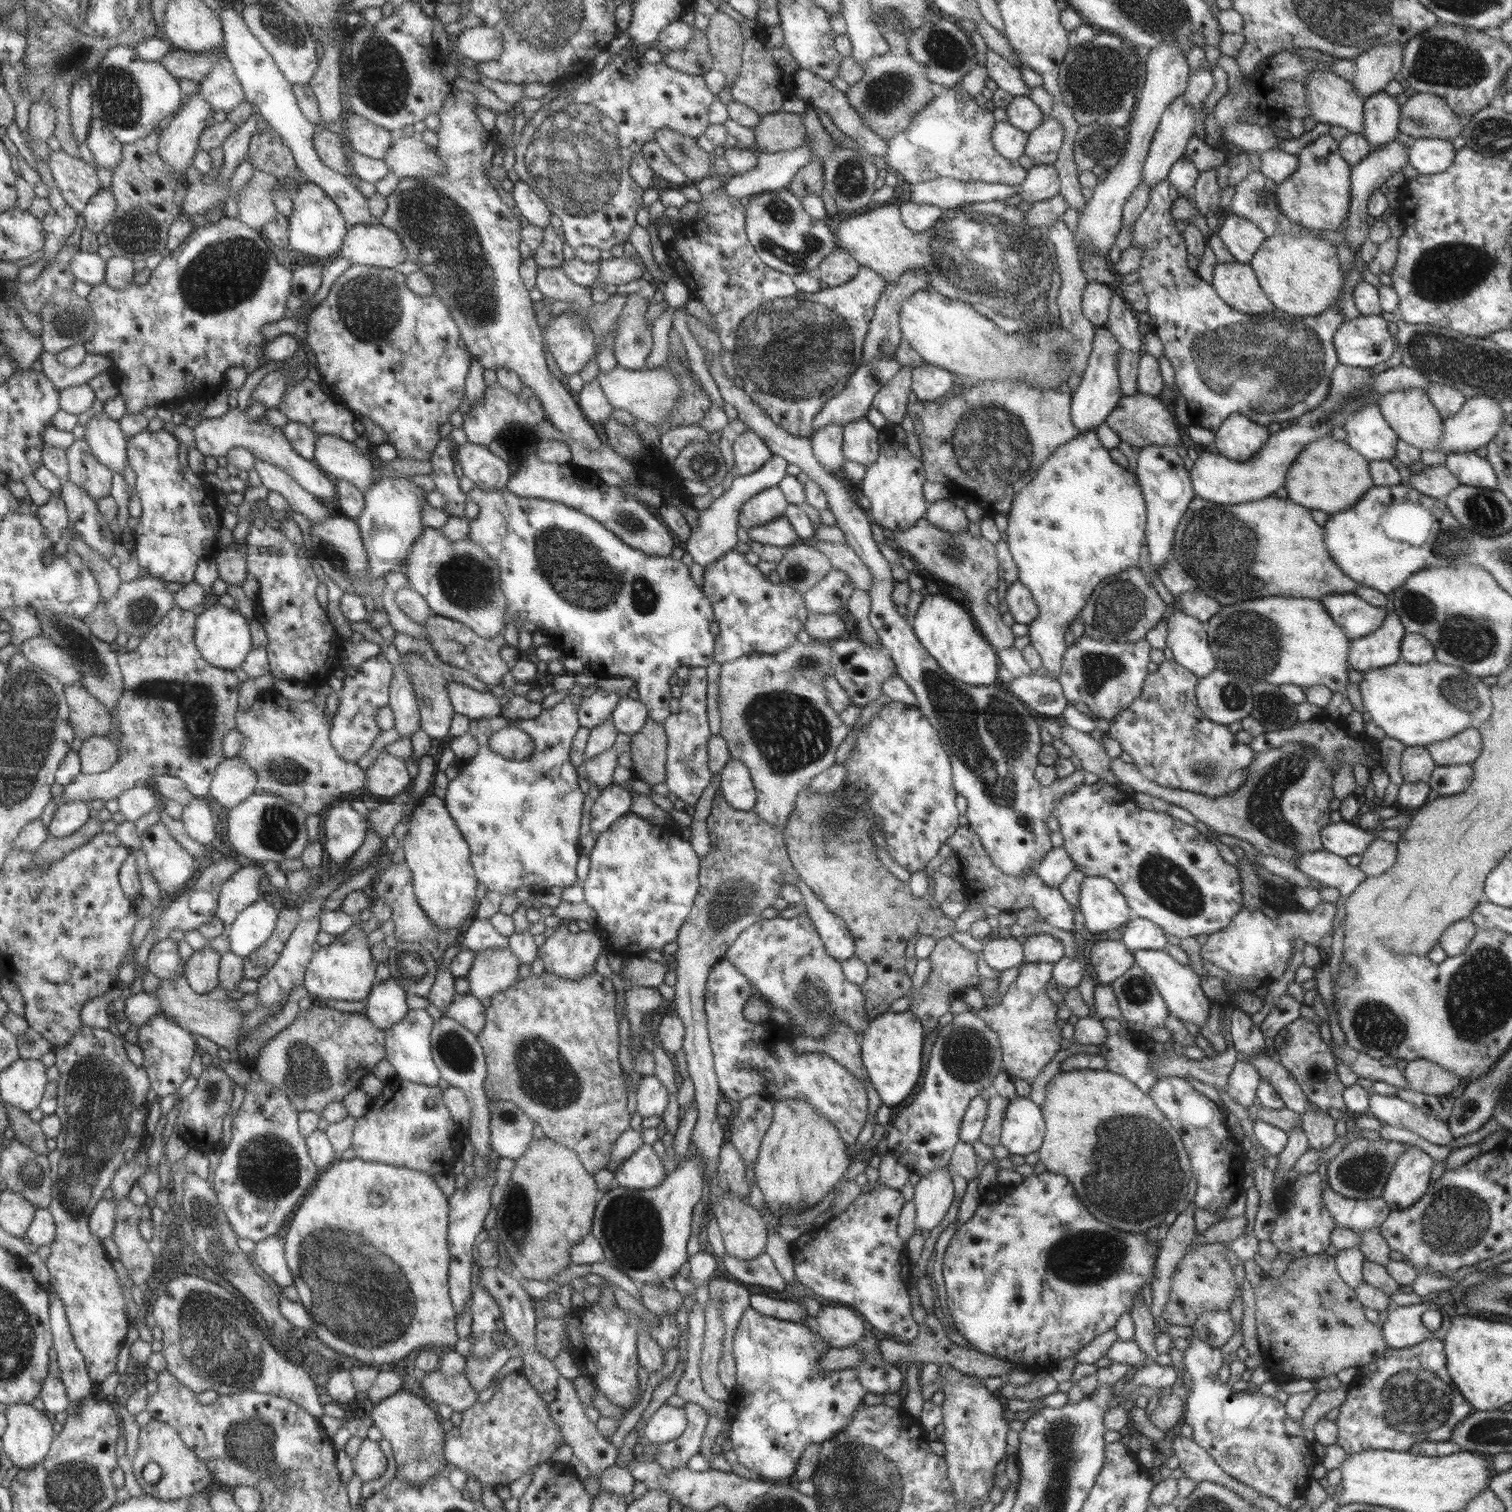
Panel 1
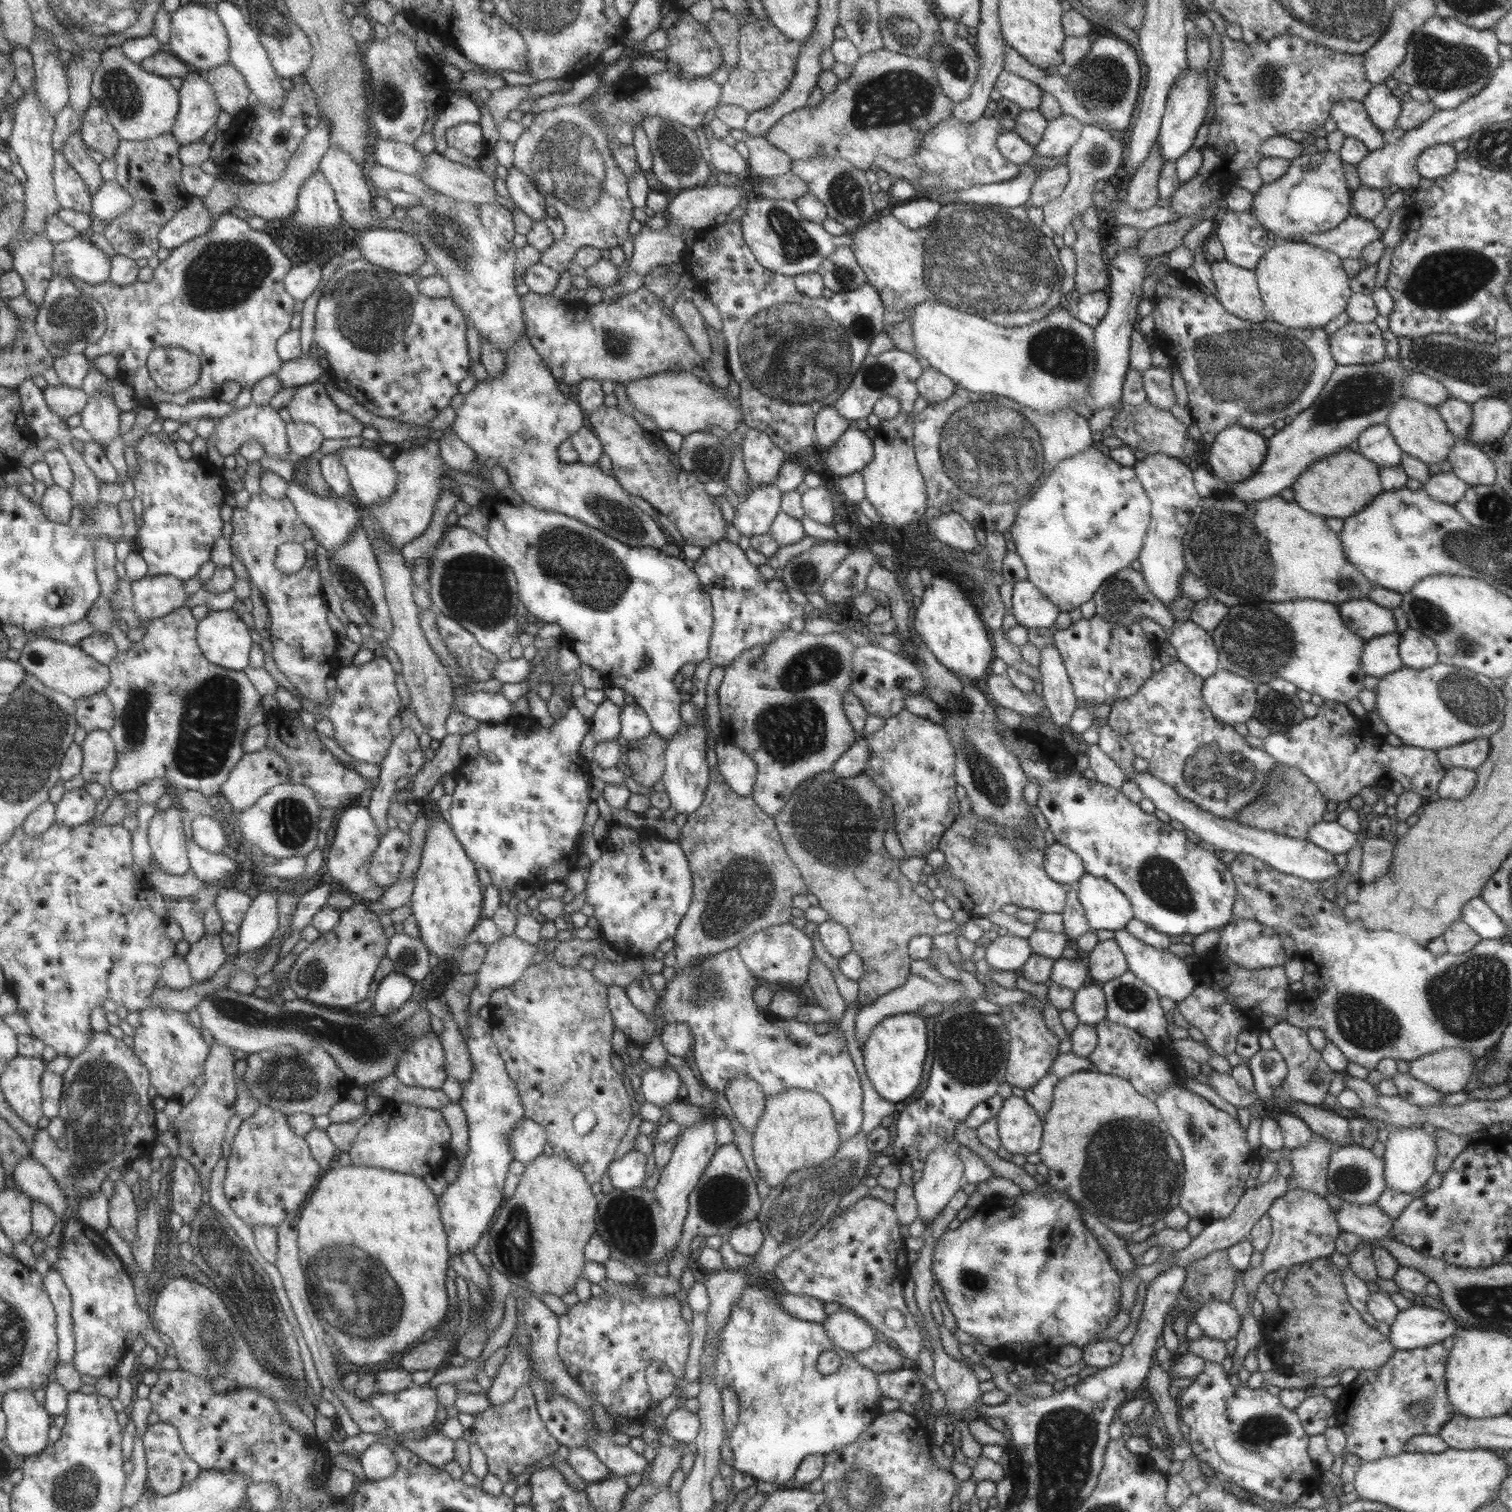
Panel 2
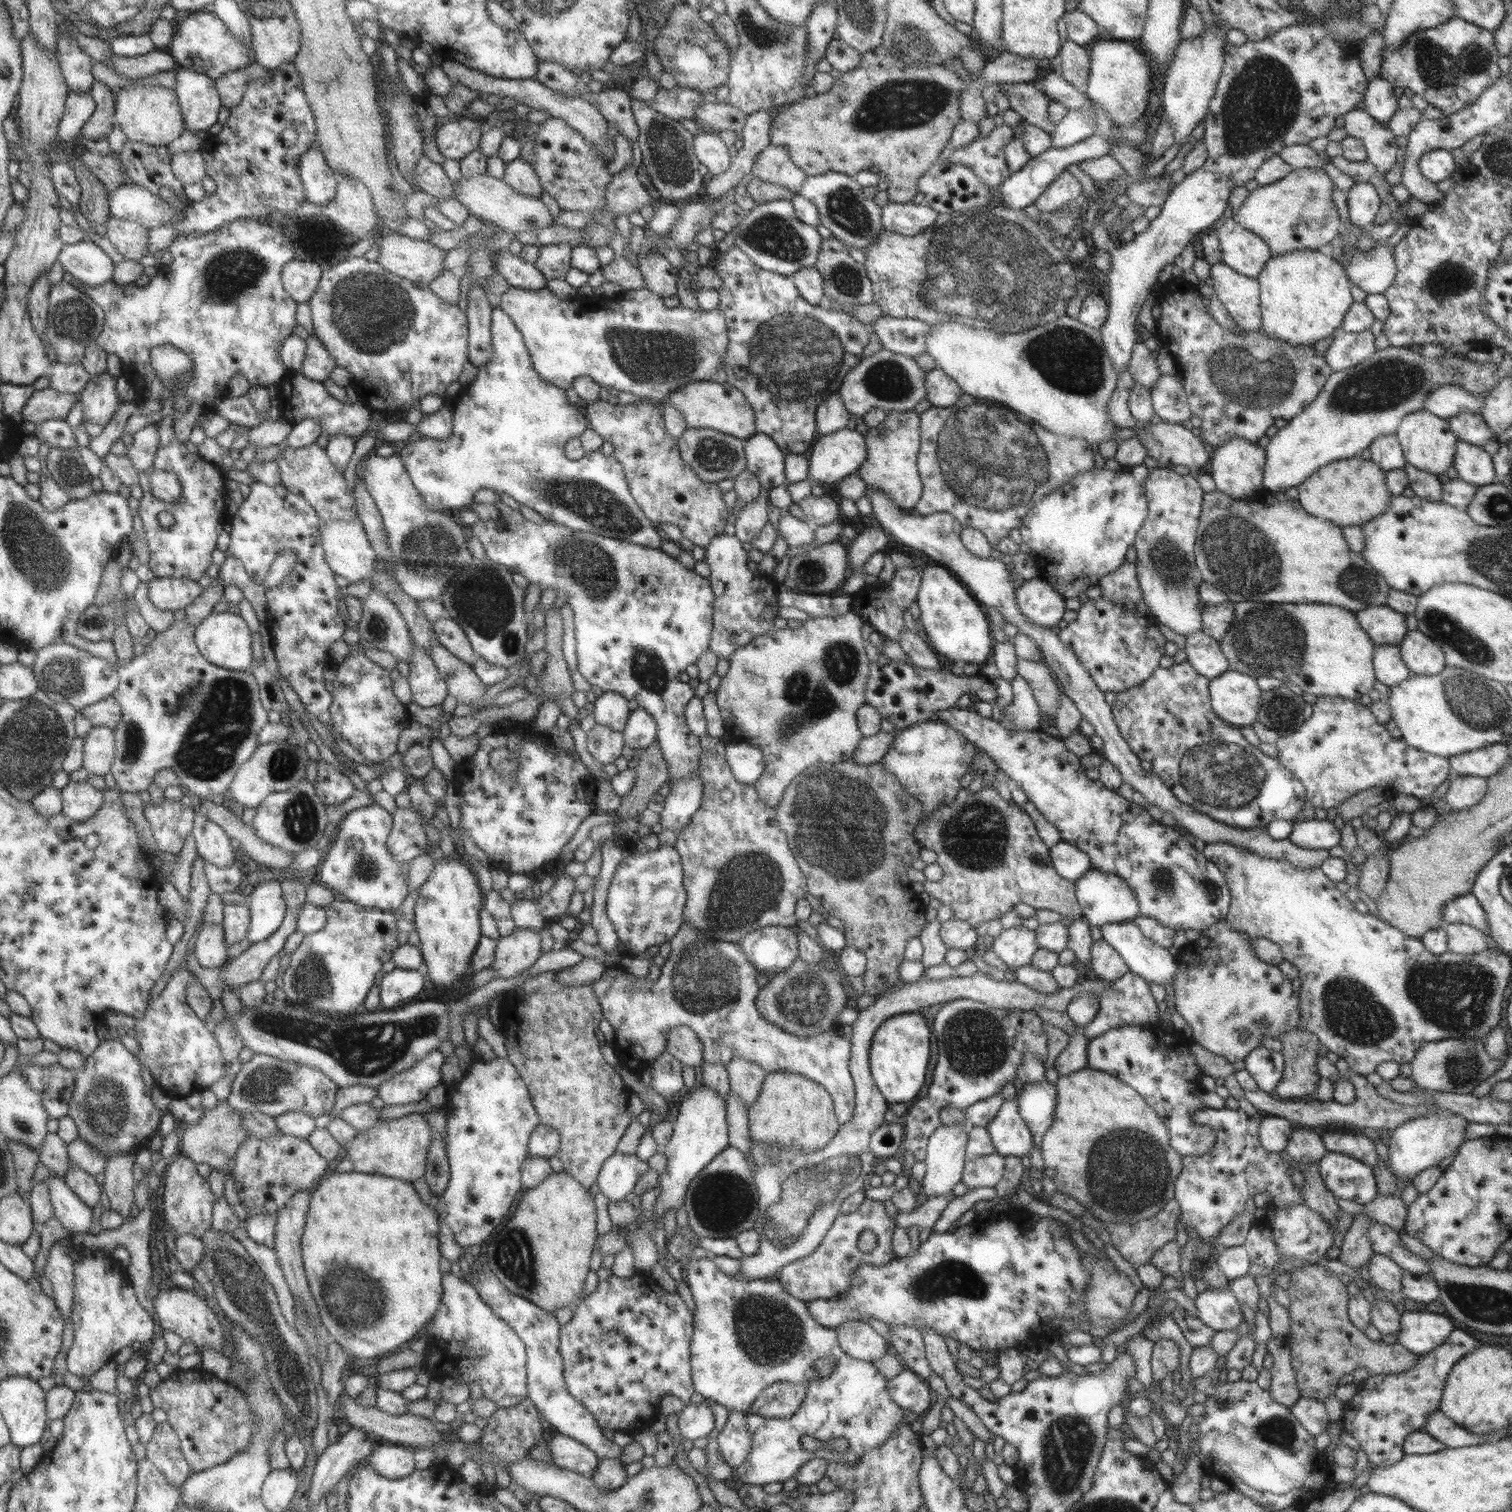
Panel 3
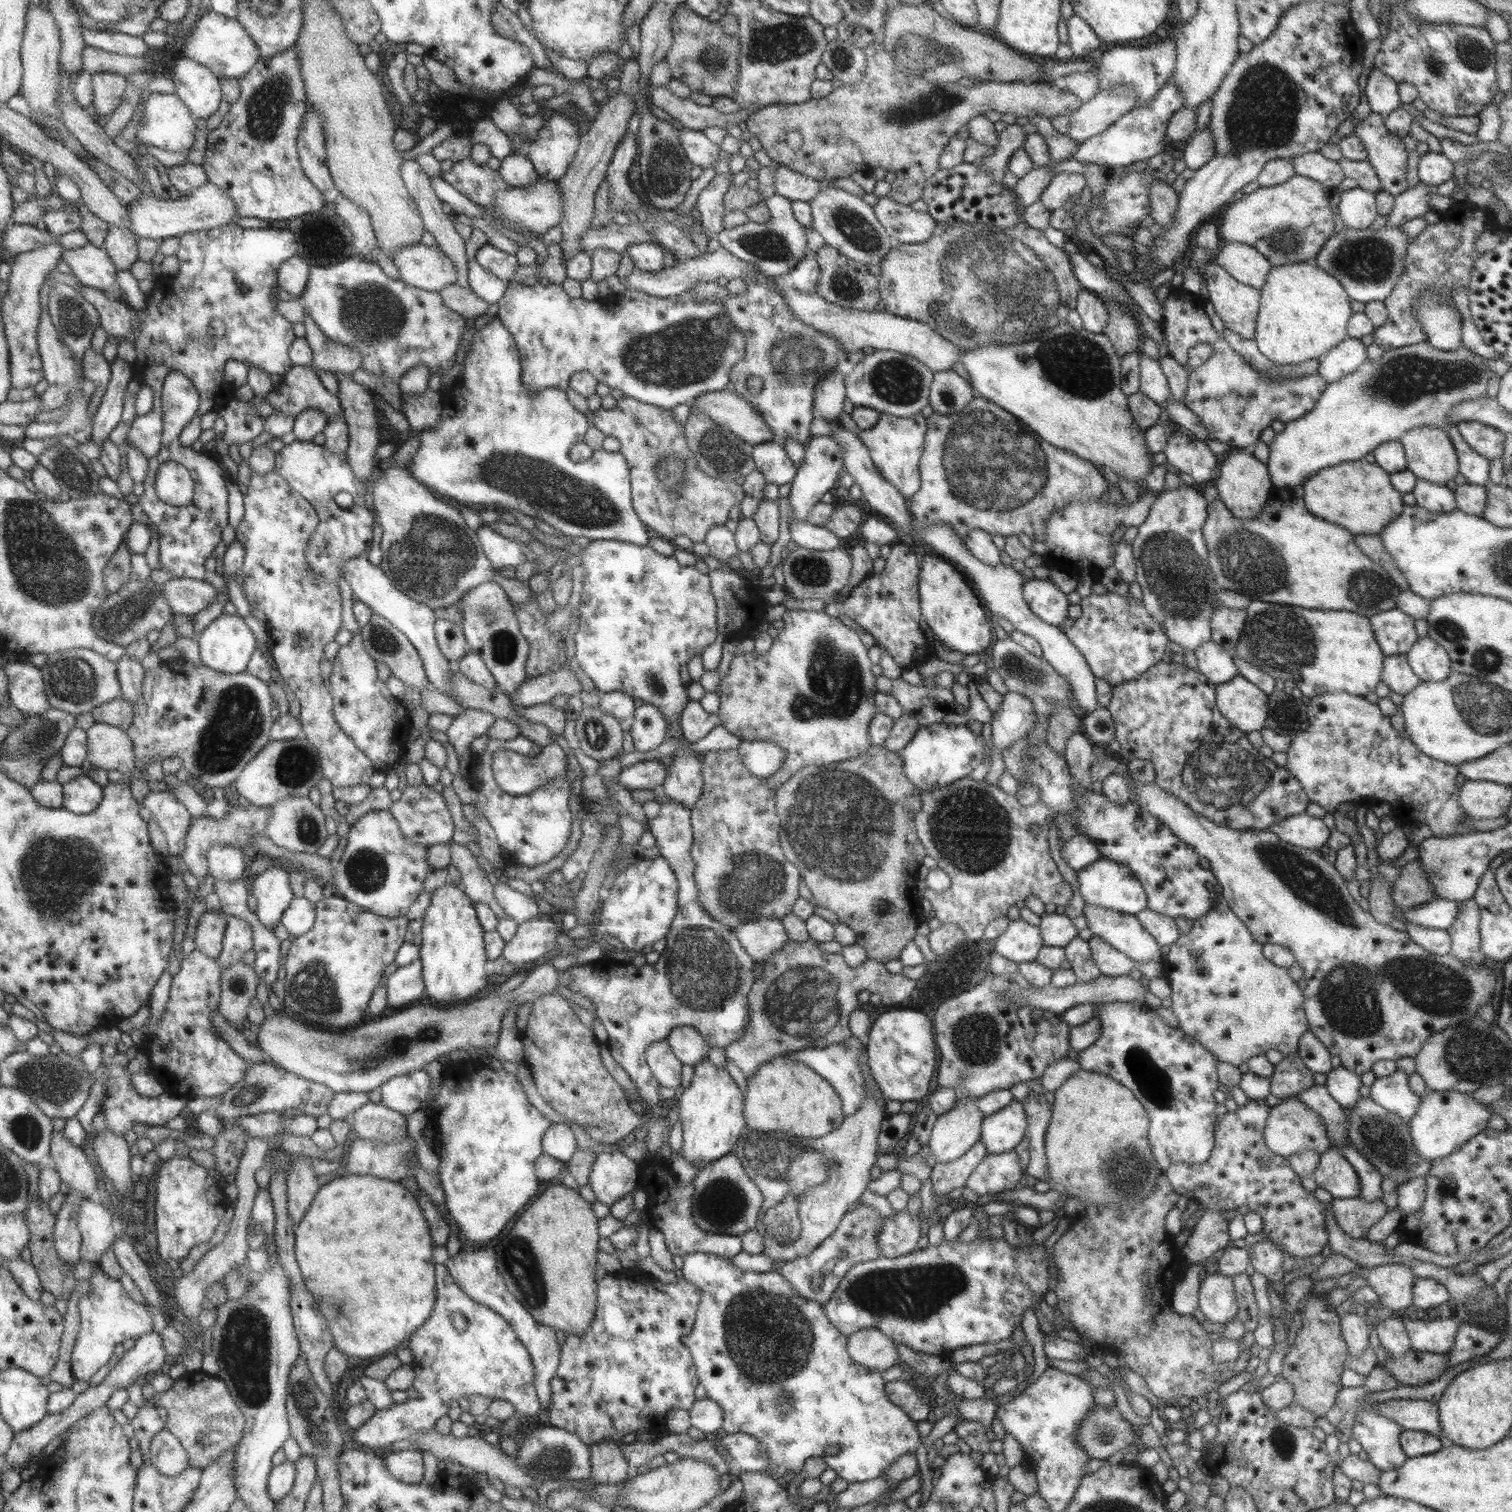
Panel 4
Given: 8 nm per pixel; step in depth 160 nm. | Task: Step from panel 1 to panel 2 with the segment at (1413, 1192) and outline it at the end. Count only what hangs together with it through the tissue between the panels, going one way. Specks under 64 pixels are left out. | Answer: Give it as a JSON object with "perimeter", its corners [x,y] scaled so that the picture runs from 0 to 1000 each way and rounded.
{"perimeter":[[[929,745],[918,749],[915,762],[915,782],[923,788],[933,790],[942,784],[944,780],[949,775],[948,767],[950,763],[950,753],[945,746]]]}

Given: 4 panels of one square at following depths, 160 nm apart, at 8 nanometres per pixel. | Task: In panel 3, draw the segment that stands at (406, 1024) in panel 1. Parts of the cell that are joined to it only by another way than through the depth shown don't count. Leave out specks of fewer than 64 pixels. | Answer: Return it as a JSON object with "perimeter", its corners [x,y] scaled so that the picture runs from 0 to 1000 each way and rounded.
{"perimeter":[[[286,694],[280,701],[276,701],[273,705],[249,718],[249,724],[257,731],[278,728],[288,718],[292,716],[291,706],[294,701],[291,695]]]}

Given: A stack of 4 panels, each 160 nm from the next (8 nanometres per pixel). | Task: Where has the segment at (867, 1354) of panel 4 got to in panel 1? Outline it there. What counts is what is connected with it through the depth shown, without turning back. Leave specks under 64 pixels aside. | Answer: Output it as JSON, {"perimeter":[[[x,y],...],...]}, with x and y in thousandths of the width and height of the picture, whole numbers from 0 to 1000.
{"perimeter":[[[543,864],[539,870],[540,882],[549,892],[562,891],[568,888],[571,883],[571,872],[563,864]]]}

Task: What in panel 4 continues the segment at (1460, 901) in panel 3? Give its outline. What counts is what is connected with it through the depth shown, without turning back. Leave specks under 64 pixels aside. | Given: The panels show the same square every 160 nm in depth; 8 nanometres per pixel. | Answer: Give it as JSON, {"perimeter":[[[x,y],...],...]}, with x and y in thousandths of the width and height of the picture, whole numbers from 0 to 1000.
{"perimeter":[[[950,593],[930,602],[928,605],[932,611],[954,615],[961,610],[965,601],[966,596]]]}

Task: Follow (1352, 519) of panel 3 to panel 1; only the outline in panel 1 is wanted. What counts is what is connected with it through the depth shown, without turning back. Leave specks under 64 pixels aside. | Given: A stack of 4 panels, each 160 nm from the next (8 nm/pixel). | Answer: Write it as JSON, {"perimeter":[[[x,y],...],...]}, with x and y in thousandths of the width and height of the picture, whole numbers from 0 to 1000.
{"perimeter":[[[882,289],[873,290],[863,294],[850,314],[852,330],[865,337],[883,340],[896,333],[909,320],[905,314],[905,305],[890,292]]]}

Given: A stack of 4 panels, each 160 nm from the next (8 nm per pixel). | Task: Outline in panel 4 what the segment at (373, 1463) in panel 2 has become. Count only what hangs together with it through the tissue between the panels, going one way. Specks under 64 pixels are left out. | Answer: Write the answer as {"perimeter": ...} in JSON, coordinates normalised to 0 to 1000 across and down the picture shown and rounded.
{"perimeter":[[[256,959],[253,963],[257,975],[268,981],[276,981],[280,976],[279,961],[276,959]]]}

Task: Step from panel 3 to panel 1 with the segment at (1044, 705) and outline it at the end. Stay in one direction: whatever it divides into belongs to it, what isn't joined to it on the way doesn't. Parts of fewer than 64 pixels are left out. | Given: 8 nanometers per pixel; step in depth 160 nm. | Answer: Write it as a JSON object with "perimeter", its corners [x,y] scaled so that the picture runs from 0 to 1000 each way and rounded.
{"perimeter":[[[612,342],[608,343],[599,351],[591,351],[591,353],[593,360],[599,365],[601,365],[601,368],[608,372],[609,376],[638,392],[640,396],[638,399],[640,403],[659,432],[670,427],[669,417],[662,411],[659,403],[652,397],[653,390],[658,390],[660,384],[660,372],[657,360],[649,354],[643,355],[640,351],[636,353],[629,353],[621,351],[614,347]]]}

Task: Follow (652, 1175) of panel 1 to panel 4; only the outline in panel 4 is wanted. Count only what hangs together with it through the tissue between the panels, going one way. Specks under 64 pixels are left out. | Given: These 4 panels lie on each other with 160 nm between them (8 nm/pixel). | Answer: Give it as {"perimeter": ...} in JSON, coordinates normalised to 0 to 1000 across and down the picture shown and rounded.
{"perimeter":[[[411,762],[395,764],[390,774],[390,784],[394,794],[403,798],[422,784],[423,772]]]}

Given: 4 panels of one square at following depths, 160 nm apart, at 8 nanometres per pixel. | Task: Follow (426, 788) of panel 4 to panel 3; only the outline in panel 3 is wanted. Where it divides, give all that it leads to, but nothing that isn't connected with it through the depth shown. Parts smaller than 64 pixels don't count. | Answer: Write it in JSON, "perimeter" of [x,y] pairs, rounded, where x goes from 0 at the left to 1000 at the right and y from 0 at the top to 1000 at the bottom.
{"perimeter":[[[261,534],[255,560],[262,569],[269,572],[280,562],[283,556],[278,547],[281,544],[282,542],[278,537],[274,537],[272,534]]]}

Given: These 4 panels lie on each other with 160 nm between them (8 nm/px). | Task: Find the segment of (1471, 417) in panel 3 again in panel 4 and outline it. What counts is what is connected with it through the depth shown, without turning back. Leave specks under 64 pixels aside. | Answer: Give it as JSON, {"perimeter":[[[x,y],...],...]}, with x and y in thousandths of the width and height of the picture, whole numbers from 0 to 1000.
{"perimeter":[[[972,278],[964,278],[962,281],[967,290],[972,294],[972,296],[975,298],[978,302],[985,305],[993,302],[995,286],[992,284]]]}

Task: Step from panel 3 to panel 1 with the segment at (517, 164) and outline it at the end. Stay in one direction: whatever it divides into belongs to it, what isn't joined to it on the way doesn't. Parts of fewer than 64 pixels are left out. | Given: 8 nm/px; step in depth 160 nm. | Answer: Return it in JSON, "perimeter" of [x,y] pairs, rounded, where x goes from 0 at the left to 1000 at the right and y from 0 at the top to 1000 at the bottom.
{"perimeter":[[[346,120],[339,121],[340,136],[343,139],[343,142],[349,146],[350,149],[360,151],[363,149],[364,140],[362,134],[358,132]]]}

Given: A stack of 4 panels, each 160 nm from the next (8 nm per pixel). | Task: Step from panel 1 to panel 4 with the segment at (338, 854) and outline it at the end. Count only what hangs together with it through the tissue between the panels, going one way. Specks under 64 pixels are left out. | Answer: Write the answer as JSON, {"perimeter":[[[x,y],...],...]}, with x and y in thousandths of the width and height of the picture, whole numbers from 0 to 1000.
{"perimeter":[[[247,536],[239,540],[236,544],[231,545],[229,552],[229,558],[226,568],[222,572],[222,586],[223,590],[228,595],[236,598],[243,603],[256,606],[268,606],[271,599],[279,591],[281,581],[286,577],[283,572],[282,560],[269,556],[263,544],[256,536]]]}

